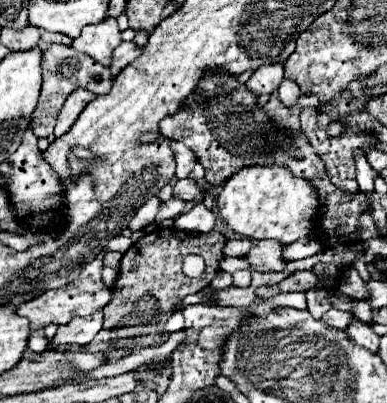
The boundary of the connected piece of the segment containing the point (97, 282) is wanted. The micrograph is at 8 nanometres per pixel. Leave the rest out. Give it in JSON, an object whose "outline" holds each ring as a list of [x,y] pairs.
{"outline":[[[102,250],[90,264],[86,264],[86,268],[82,270],[82,274],[70,282],[66,288],[58,288],[58,290],[50,290],[50,292],[44,292],[42,296],[26,302],[26,304],[20,304],[16,314],[18,316],[26,316],[30,320],[30,330],[40,330],[44,326],[48,326],[50,322],[54,324],[66,324],[70,322],[74,316],[88,316],[100,308],[104,308],[110,298],[112,298],[112,292],[110,288],[104,286],[102,282],[102,276],[100,276],[100,270],[104,268],[102,266],[102,258],[104,258],[106,250]]]}

